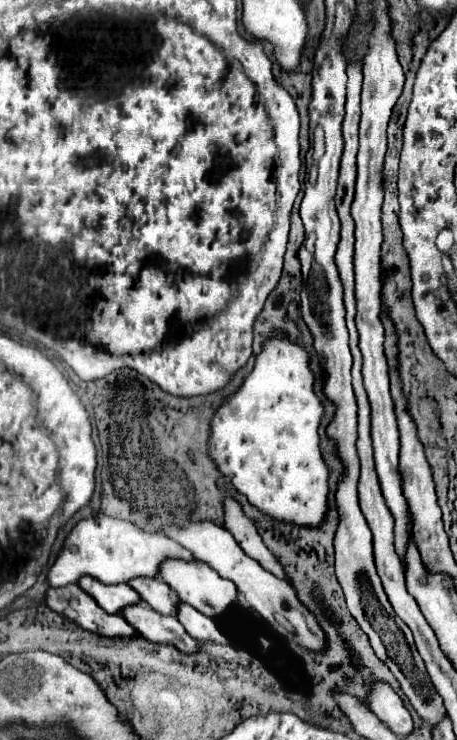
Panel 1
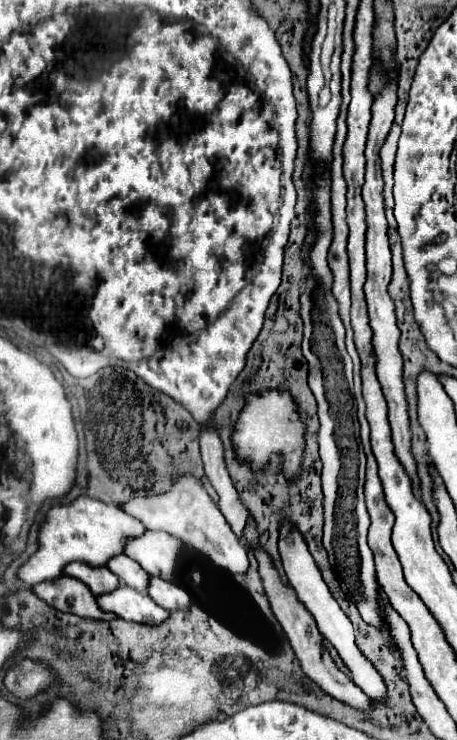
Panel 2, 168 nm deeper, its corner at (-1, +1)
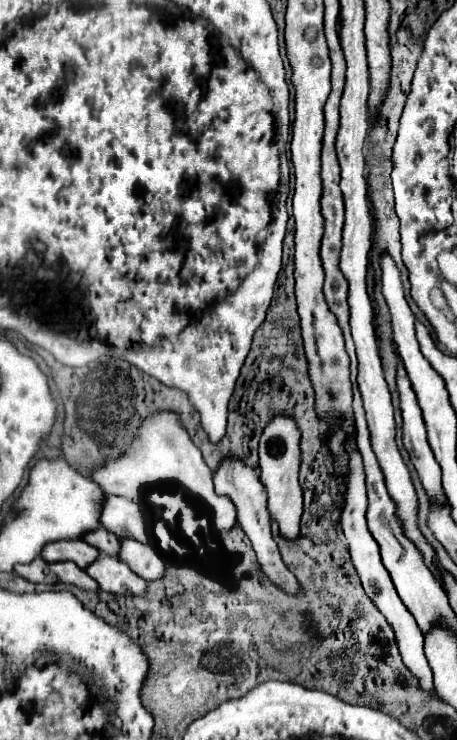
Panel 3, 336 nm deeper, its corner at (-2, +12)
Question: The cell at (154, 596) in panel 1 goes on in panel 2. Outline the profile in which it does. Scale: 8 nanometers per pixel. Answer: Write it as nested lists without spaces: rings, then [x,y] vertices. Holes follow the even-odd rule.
[[[117,555],[111,559],[111,563],[107,567],[131,589],[147,593],[147,583],[151,581],[151,575],[147,575],[147,571],[143,571],[139,567],[139,563],[135,563],[131,557]]]

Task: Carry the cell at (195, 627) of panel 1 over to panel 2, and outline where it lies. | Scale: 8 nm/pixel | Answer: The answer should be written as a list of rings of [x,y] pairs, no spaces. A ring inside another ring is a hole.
[[[157,577],[151,579],[149,597],[159,607],[163,607],[167,611],[179,611],[179,609],[189,611],[193,607],[193,601],[183,587],[175,585],[175,583],[169,583],[169,581],[163,581],[163,579],[157,579]]]

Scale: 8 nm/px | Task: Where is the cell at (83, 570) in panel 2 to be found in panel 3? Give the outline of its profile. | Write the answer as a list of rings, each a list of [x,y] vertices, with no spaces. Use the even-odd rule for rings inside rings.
[[[58,540],[56,544],[46,544],[44,552],[40,554],[46,562],[62,562],[62,560],[70,560],[74,564],[78,564],[80,568],[86,568],[88,564],[92,564],[98,556],[98,550],[92,548],[88,542],[84,540]]]

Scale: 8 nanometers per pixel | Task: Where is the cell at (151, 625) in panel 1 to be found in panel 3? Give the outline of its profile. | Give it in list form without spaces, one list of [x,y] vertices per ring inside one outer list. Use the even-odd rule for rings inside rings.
[[[104,552],[86,568],[86,574],[92,576],[98,586],[106,592],[114,594],[144,594],[146,592],[146,580],[136,576],[128,564],[122,560],[116,560]]]

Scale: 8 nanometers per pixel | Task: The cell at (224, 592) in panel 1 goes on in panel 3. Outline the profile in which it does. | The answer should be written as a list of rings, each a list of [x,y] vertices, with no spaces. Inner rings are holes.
[[[108,496],[100,512],[100,526],[116,536],[136,538],[144,544],[152,544],[150,520],[142,502],[128,500],[124,496]]]

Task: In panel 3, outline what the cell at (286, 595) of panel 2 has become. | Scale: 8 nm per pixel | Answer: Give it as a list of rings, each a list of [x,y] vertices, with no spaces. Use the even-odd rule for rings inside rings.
[[[226,456],[224,460],[220,460],[220,464],[218,464],[216,472],[214,472],[214,486],[216,486],[218,494],[224,494],[224,496],[232,498],[232,502],[236,506],[236,520],[242,526],[242,530],[246,532],[246,536],[250,538],[250,542],[254,546],[254,552],[258,556],[258,562],[260,562],[262,570],[268,574],[268,578],[274,584],[278,584],[284,592],[290,592],[290,594],[298,592],[300,584],[298,584],[296,576],[284,566],[284,562],[280,558],[280,552],[278,552],[278,546],[272,540],[272,534],[270,534],[270,512],[266,508],[266,498],[268,496],[266,496],[264,484],[258,478],[256,468],[248,466],[246,462],[242,462],[236,456]]]

